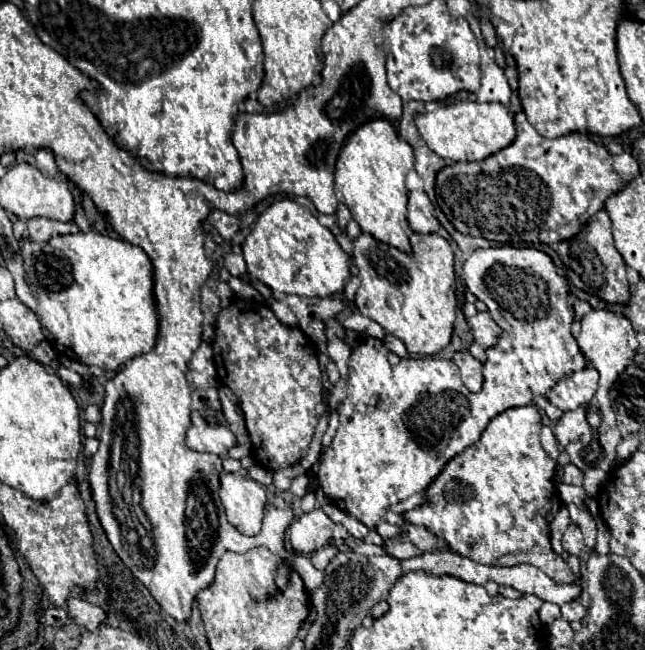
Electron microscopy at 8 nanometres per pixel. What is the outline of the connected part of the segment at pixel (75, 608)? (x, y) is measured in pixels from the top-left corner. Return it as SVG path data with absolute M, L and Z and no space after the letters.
M81 597L67 599L67 611L69 611L69 617L87 631L95 631L101 623L105 623L105 613L97 605Z

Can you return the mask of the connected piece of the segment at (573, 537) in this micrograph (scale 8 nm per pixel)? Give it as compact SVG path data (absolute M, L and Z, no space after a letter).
M569 525L567 527L567 531L563 533L563 539L561 539L561 545L563 545L563 551L567 551L567 553L571 553L571 555L581 555L581 551L583 551L583 535L581 535L581 531L579 531L579 527L577 525Z

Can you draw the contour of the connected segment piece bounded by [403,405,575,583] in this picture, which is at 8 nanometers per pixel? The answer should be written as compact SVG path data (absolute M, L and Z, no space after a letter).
M535 405L491 419L481 439L445 465L427 487L427 503L407 511L405 521L429 529L445 547L477 563L491 565L503 555L523 553L553 581L571 583L573 571L553 553L549 541L549 523L563 501L557 491L557 461L539 445L539 429L541 415Z

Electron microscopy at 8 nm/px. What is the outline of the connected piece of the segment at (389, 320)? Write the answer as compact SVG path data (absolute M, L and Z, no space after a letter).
M361 233L355 239L353 261L359 269L359 279L361 279L361 287L357 289L355 303L357 303L359 311L363 315L367 315L369 319L373 319L375 323L379 323L385 333L401 339L403 345L407 347L409 355L429 357L429 355L439 353L449 343L454 329L459 303L453 288L453 284L456 284L454 254L447 239L443 239L437 233L427 233L427 235L415 233L415 235L411 235L411 241L413 241L411 243L413 251L403 253L365 233Z

